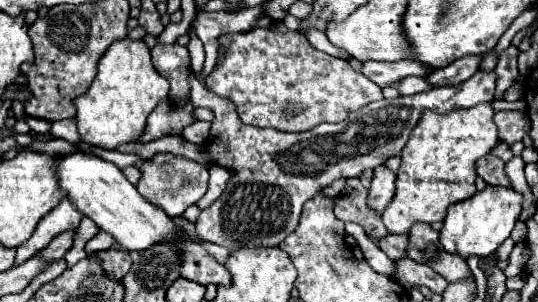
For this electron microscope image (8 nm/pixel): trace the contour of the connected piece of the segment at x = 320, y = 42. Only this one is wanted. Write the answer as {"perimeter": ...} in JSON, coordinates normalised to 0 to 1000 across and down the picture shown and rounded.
{"perimeter":[[[580,96],[580,109],[572,109],[572,136],[576,136],[580,156],[587,156],[587,162],[610,175],[610,182],[621,182],[621,189],[632,189],[632,195],[651,195],[654,189],[639,162],[628,162],[625,149],[617,149],[602,109],[587,109],[587,96]]]}

